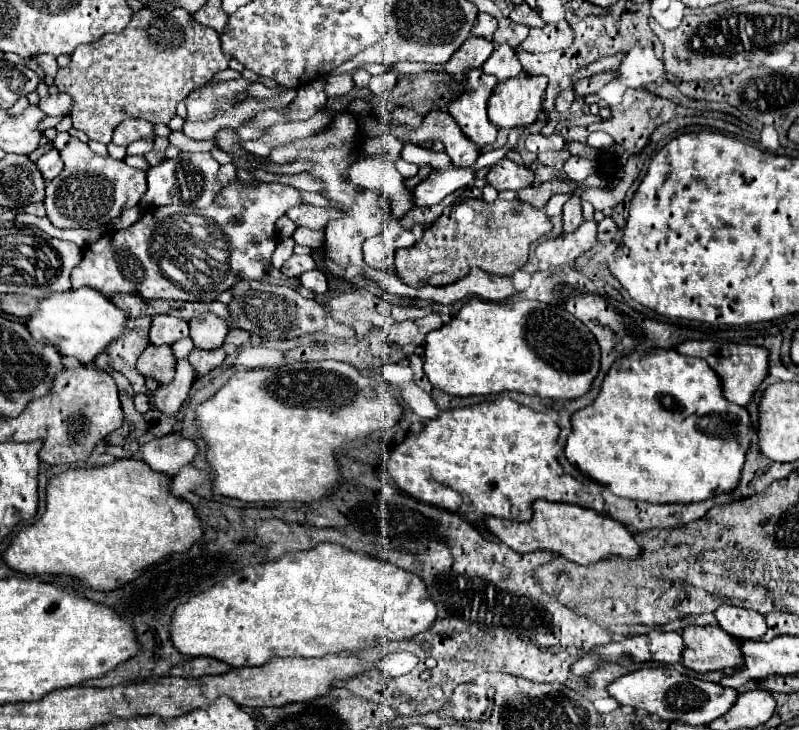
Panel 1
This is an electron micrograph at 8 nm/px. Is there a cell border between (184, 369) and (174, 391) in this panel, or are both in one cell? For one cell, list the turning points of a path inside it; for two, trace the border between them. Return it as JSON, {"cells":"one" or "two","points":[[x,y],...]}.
{"cells":"one","points":[[182,380]]}

